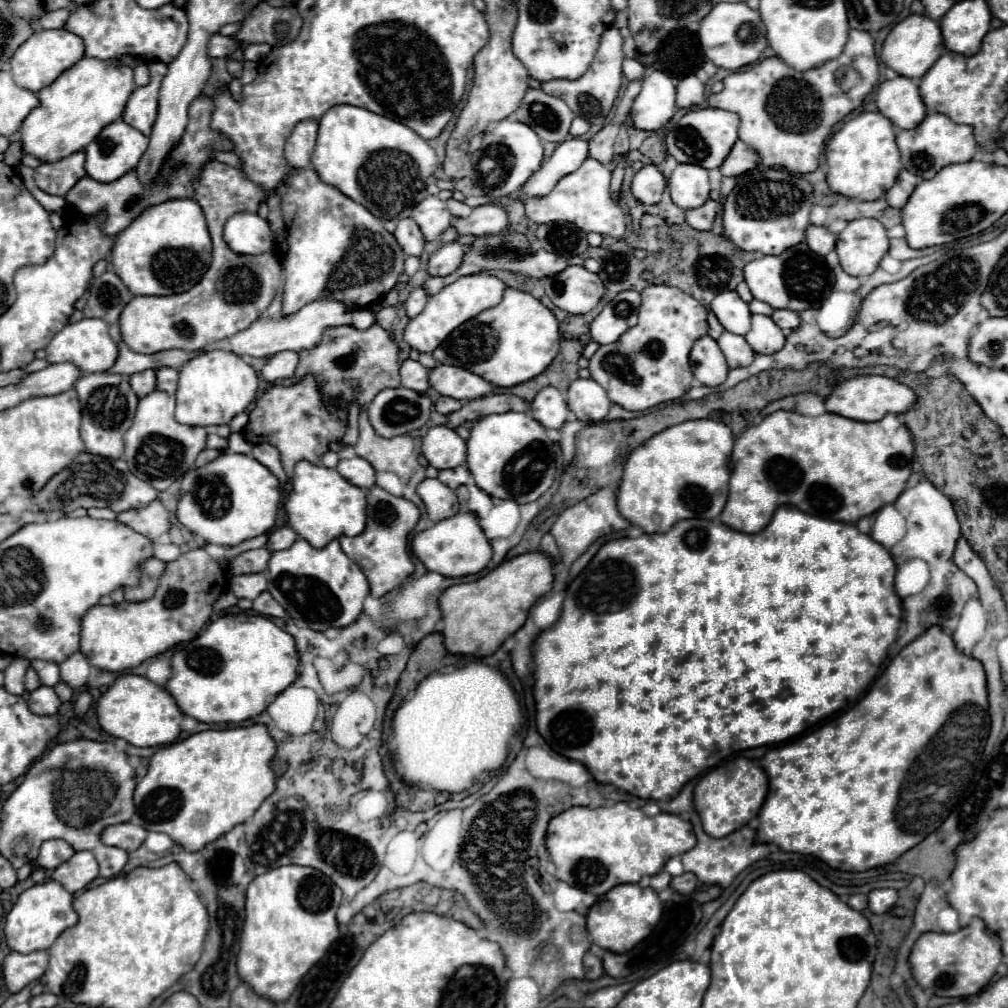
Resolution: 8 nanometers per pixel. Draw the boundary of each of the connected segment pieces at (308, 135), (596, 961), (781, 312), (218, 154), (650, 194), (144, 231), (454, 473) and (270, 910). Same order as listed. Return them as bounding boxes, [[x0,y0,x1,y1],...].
[[285,119,317,167],[583,951,605,979],[771,309,801,331],[211,151,241,167],[631,165,665,205],[111,199,211,295],[437,465,471,489],[237,865,341,1003]]

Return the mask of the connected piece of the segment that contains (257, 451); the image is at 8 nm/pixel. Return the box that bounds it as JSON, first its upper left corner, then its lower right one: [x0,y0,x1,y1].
[253,443,287,495]

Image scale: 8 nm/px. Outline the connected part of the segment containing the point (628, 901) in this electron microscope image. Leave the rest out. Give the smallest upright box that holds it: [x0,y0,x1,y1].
[587,883,663,953]

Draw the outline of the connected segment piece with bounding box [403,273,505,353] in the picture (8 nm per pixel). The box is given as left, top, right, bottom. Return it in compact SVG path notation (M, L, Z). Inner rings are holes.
M475 273L475 275L459 277L455 283L447 285L437 295L429 297L425 309L407 323L403 339L409 343L411 349L417 349L421 353L431 353L461 323L465 323L465 321L477 317L477 313L497 305L503 297L503 291L505 291L505 283L489 273Z

